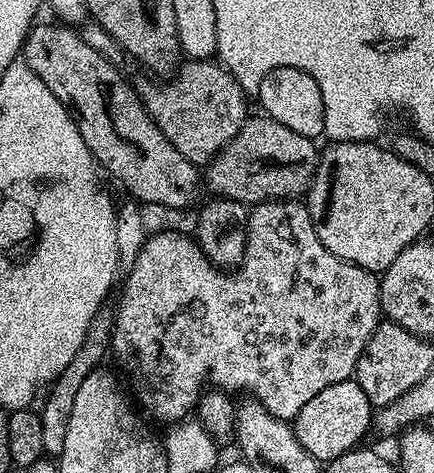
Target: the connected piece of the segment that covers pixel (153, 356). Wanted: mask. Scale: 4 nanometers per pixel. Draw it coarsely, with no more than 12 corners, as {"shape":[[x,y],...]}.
{"shape":[[299,199],[234,271],[148,236],[110,352],[159,421],[277,419],[354,378],[379,277]]}

